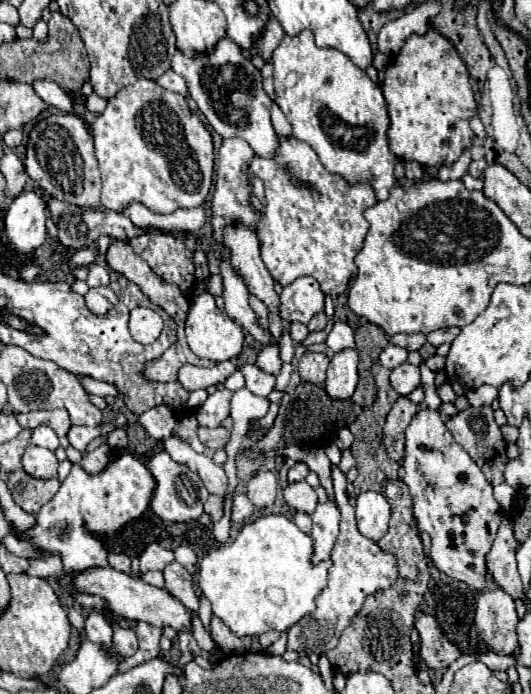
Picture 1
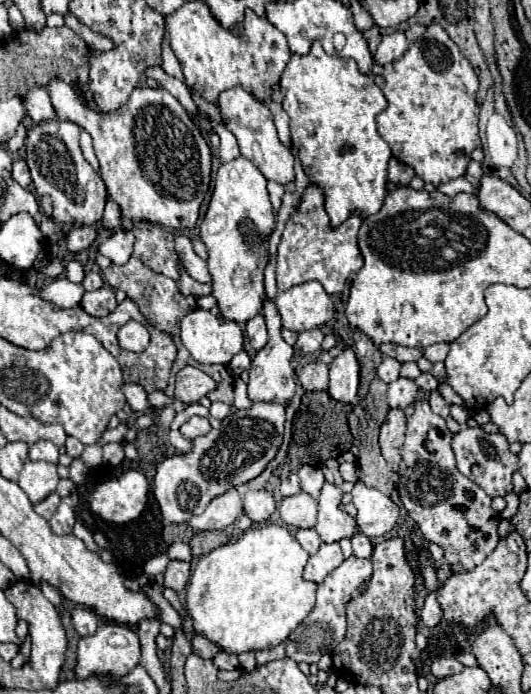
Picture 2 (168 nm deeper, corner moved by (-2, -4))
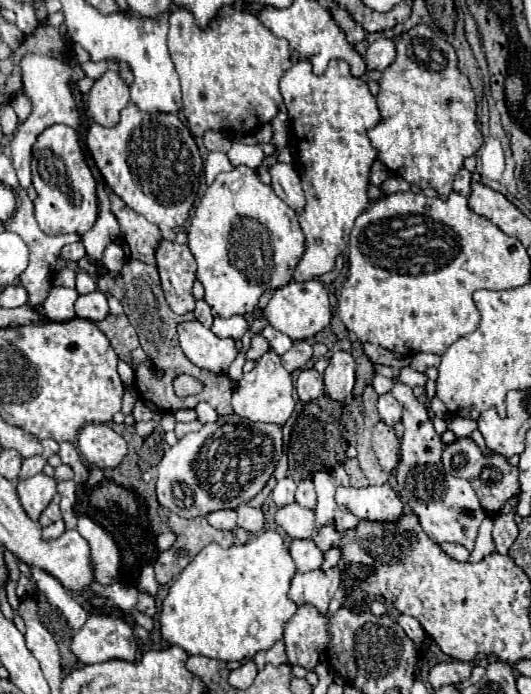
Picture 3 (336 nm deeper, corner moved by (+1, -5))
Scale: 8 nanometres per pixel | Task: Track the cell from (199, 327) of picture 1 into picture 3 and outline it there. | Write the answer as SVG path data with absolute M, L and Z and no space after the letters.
M198 320L182 322L178 326L178 336L186 358L190 358L190 362L194 362L198 368L210 370L214 374L226 374L238 356L232 338L218 338Z

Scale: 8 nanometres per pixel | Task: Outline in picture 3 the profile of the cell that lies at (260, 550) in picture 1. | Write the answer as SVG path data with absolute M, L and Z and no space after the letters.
M266 530L254 536L248 544L234 544L230 548L222 548L218 544L208 544L172 582L168 596L162 602L162 610L158 614L160 636L168 644L180 646L186 654L204 654L208 658L218 658L224 662L252 658L260 650L268 650L274 642L282 640L284 624L298 606L288 600L290 580L296 574L296 566L288 548L282 542L282 536L276 530Z

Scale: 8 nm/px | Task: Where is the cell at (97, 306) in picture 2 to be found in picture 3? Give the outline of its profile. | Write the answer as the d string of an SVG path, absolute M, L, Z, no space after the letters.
M94 290L90 294L78 296L74 310L76 310L78 318L100 322L108 316L108 302L106 302L106 296L100 290Z

